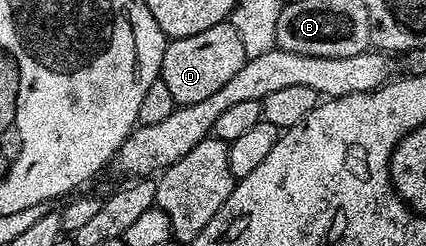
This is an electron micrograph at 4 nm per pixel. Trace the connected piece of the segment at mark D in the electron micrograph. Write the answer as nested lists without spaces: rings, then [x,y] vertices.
[[[227,20],[206,28],[203,32],[195,32],[195,36],[183,36],[165,43],[163,64],[159,77],[167,84],[171,96],[178,106],[199,104],[199,100],[207,100],[243,68],[245,63],[243,44],[239,40],[239,32]]]

